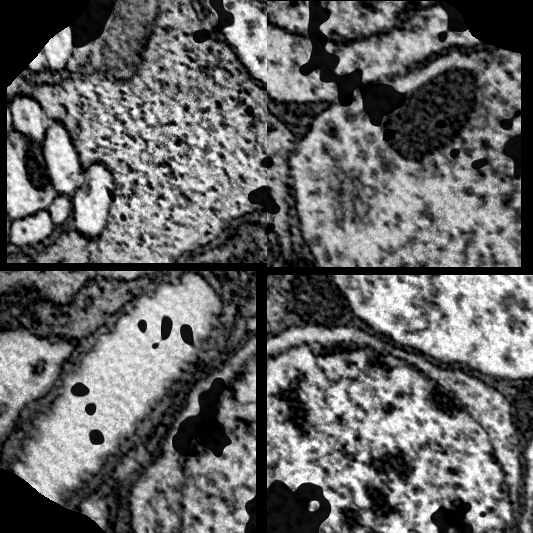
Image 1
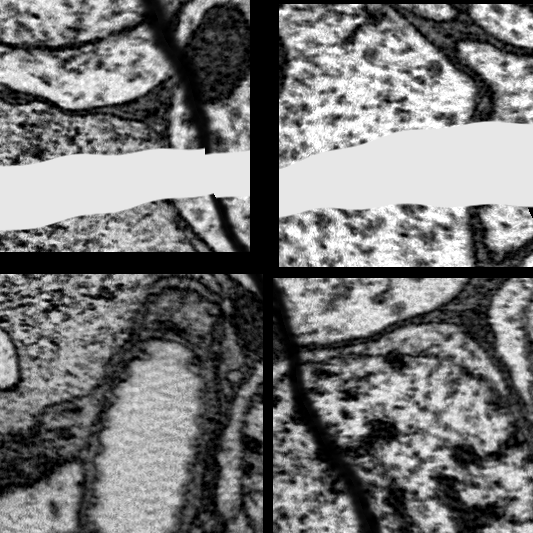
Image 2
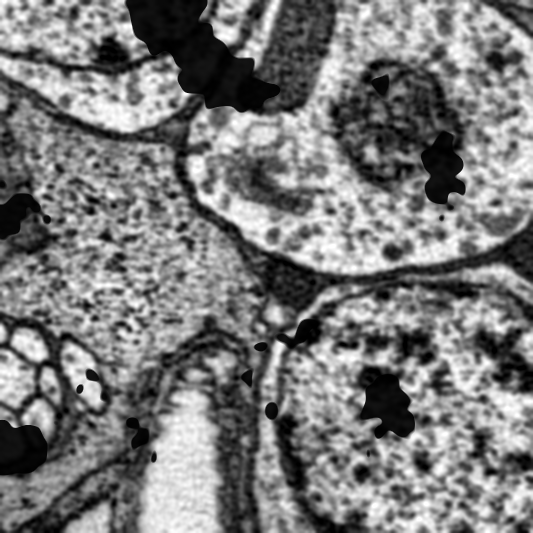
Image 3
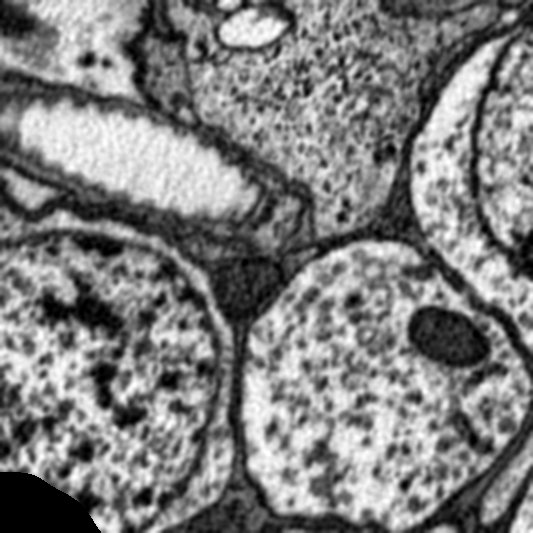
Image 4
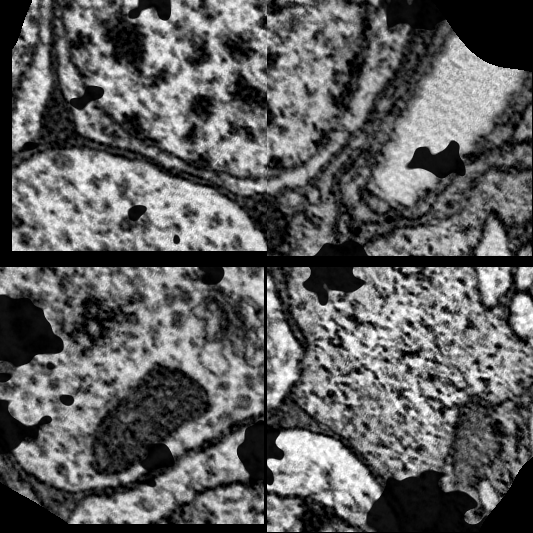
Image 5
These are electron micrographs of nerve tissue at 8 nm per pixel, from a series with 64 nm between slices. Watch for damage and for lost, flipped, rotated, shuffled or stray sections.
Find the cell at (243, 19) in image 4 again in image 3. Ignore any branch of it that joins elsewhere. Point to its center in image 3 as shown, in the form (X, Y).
(79, 368)

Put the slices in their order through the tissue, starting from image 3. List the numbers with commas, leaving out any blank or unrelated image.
3, 5, 1, 2, 4

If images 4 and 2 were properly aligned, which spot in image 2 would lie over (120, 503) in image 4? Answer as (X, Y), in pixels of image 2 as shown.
(470, 418)

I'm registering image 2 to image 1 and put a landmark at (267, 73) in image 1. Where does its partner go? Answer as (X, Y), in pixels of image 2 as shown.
(96, 86)

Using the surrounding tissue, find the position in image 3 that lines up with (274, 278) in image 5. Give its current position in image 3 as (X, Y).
(260, 245)

